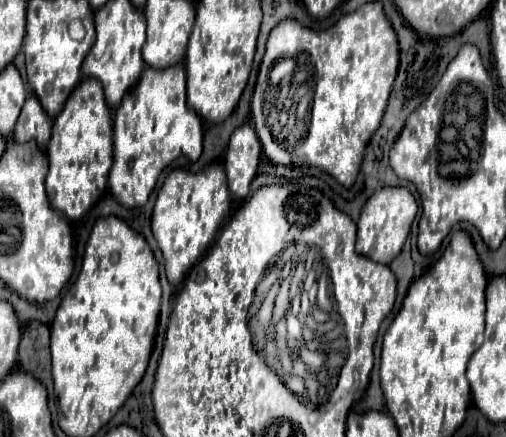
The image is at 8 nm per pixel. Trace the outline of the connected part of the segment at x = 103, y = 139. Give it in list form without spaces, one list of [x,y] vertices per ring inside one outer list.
[[[84,78],[70,94],[64,110],[54,118],[46,156],[50,162],[50,170],[46,174],[46,194],[50,198],[50,206],[62,212],[68,220],[82,218],[106,192],[108,170],[112,166],[112,112],[96,78]]]

